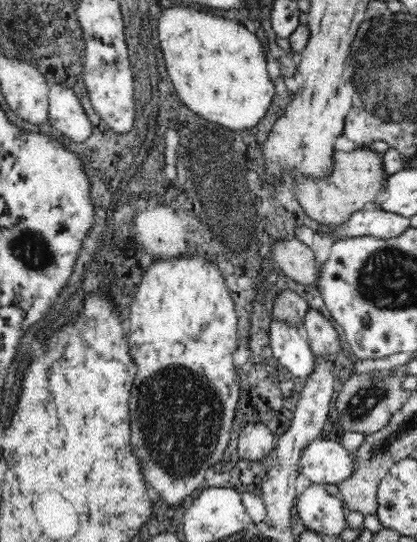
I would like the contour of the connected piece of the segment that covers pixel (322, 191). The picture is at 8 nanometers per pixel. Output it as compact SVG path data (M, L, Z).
M356 147L354 151L334 151L334 167L326 179L310 179L298 175L296 181L296 199L300 207L322 225L344 225L354 213L374 207L376 193L384 187L384 159L376 151L368 151L366 147Z

